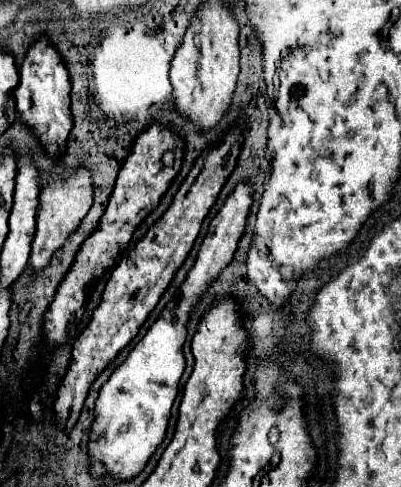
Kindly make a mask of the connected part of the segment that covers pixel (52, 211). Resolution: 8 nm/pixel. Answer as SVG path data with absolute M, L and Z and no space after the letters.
M86 168L76 170L66 180L52 180L40 194L40 210L36 218L36 234L32 240L30 252L30 266L32 272L40 272L50 264L52 254L66 242L66 238L78 228L82 218L88 214L92 206L92 178L88 176Z

